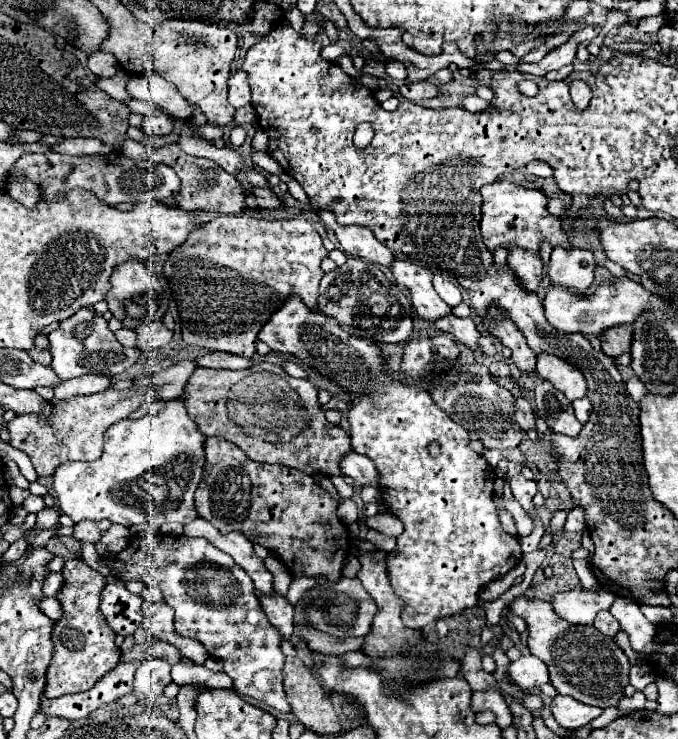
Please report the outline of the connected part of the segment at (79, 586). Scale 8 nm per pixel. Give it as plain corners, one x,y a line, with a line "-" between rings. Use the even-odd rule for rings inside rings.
81,558
65,562
63,576
65,586
57,600
63,604
65,616
55,622
53,630
55,656
47,670
47,698
59,698
67,692
91,690
95,682
101,680
107,672
111,672
121,660
121,650
115,644
117,634
109,628
107,620
99,610
99,592
103,590
107,578
101,572
87,566

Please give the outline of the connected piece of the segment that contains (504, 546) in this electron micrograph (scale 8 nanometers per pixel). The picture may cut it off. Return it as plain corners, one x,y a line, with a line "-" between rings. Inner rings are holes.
297,296
289,298
283,308
271,316
257,338
265,342
273,352
295,356
305,366
317,368
321,374
329,376
355,394
349,400
351,412
347,412
351,424
351,446
357,454
365,454
375,462
381,474
379,488
383,492
383,500
389,504
391,514
395,514
405,526
403,534
397,538
395,550
389,552
387,560
391,584
395,592
405,600
405,610
401,614
405,626
423,628
433,620
447,618
475,606
481,586
505,576
521,562
523,554
519,540
501,528
495,504
491,500
495,480
493,468
481,454
467,446
467,430
455,424
443,410
439,410
427,392
403,386
397,380
385,376
383,356
373,340
363,340
343,332
335,320
319,312
315,314
-
433,440
441,446
441,454
435,458
425,448

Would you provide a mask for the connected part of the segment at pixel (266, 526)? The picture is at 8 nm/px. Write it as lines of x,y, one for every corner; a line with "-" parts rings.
223,438
205,440
203,466
205,466
203,478
199,482
199,488
195,490
195,508
201,518
211,522
223,534
231,530
239,530
251,542
277,552
277,556
283,560
283,564
287,564
287,568
293,574
305,574
305,576
323,574
331,580
341,576
341,566
349,552
349,530
337,518
337,502
331,498
329,492
319,488
309,474
281,464
255,462
247,458
247,454
239,446

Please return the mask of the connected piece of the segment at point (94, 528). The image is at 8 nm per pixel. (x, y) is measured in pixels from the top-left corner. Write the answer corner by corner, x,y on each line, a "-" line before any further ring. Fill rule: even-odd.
95,520
95,522
79,522
75,524
75,538
77,540
89,540
89,542
99,542
103,534
111,528
113,524
107,520

